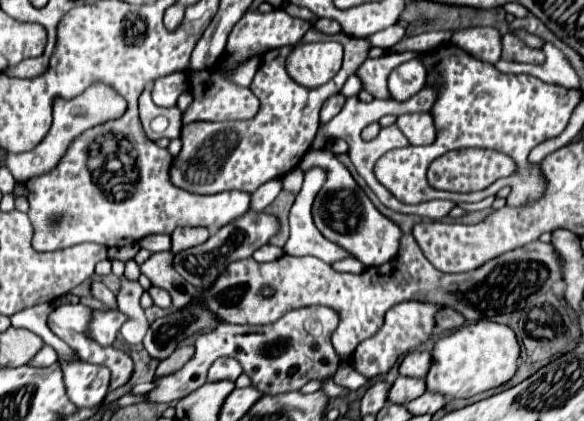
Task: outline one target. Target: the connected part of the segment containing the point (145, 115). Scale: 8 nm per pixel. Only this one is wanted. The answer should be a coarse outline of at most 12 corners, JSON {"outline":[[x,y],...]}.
{"outline":[[149,89],[139,105],[151,141],[179,137],[183,113],[157,107]]}

